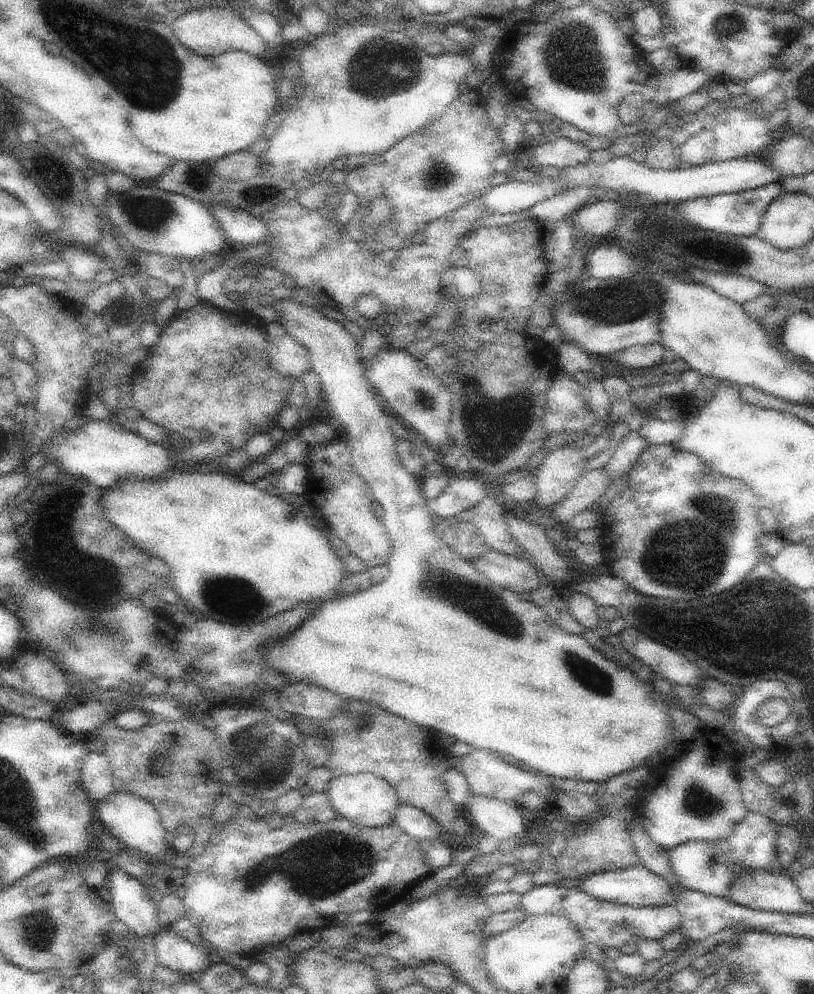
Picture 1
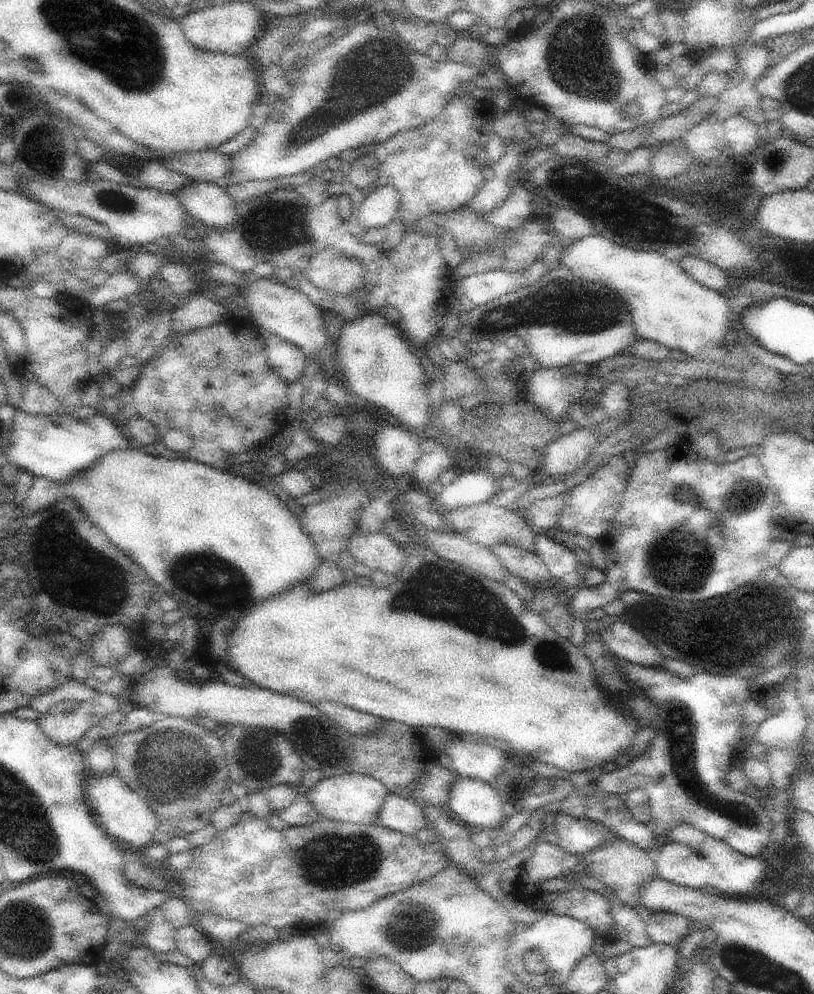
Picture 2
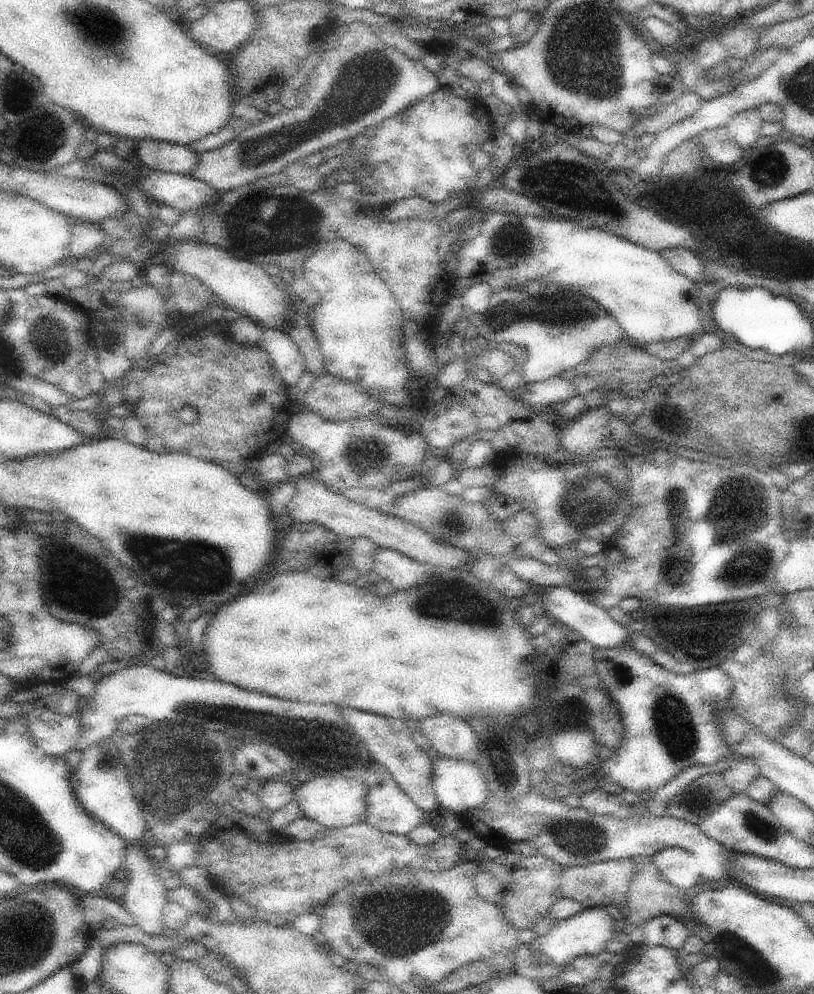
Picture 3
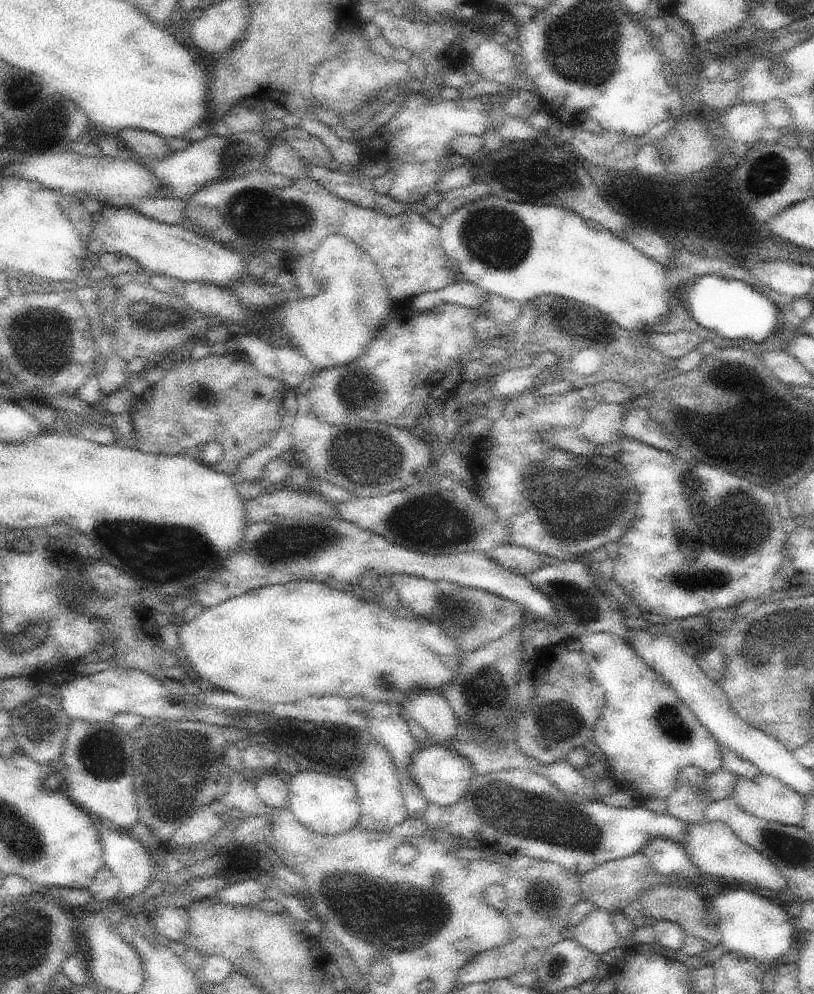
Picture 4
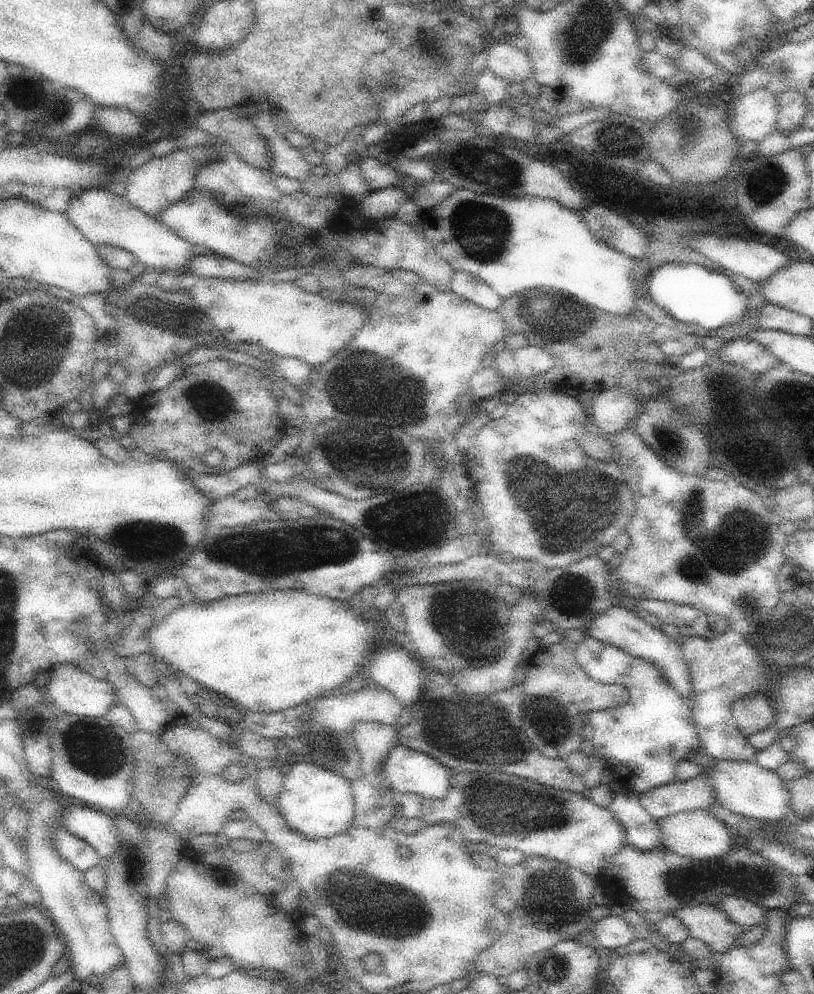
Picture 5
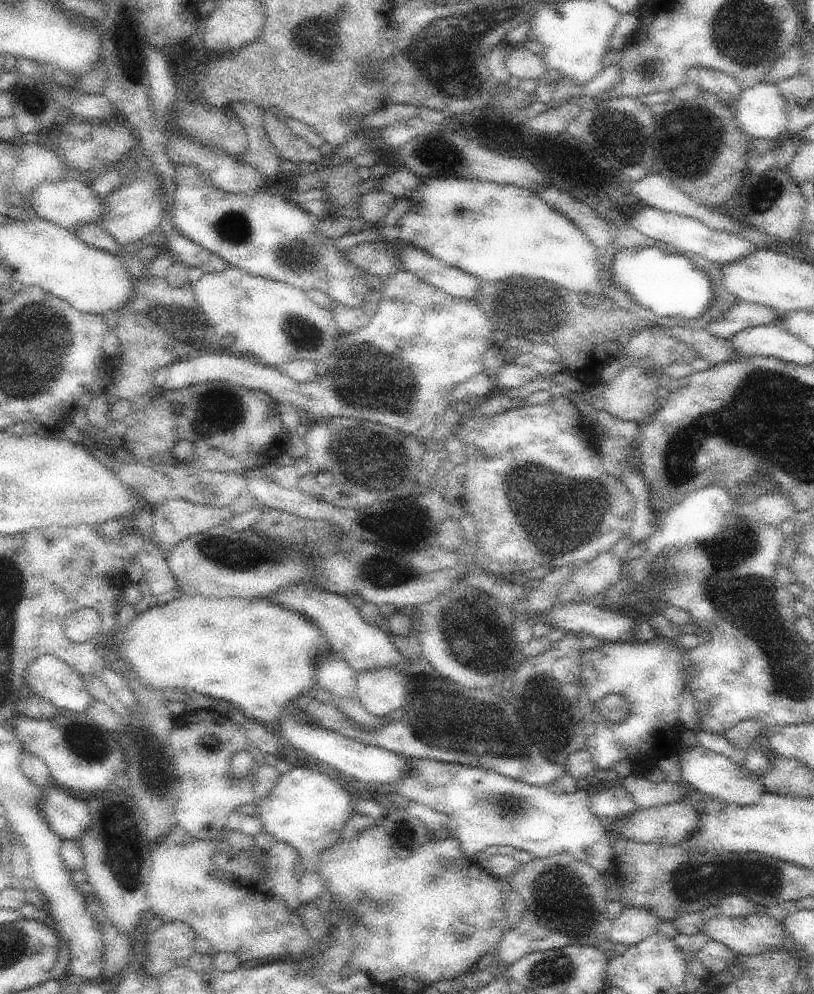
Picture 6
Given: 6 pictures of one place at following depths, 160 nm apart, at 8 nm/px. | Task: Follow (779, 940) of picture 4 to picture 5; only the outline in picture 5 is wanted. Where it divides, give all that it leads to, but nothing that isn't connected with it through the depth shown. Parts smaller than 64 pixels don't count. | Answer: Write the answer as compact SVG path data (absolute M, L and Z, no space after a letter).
M726 896L722 902L723 911L744 930L752 928L756 924L767 924L767 910L759 904L746 900L746 898L736 898L736 896Z

